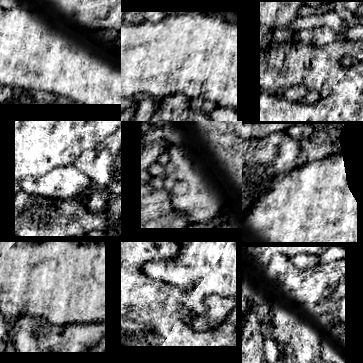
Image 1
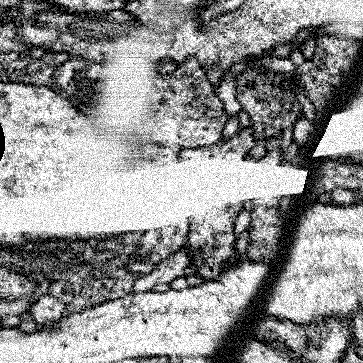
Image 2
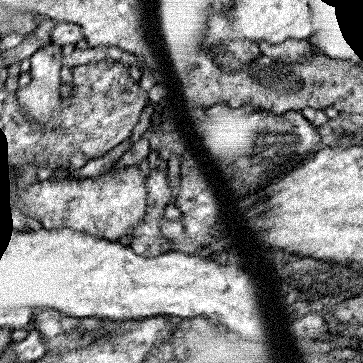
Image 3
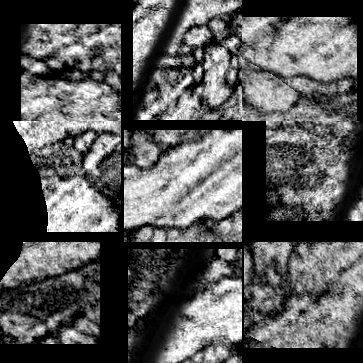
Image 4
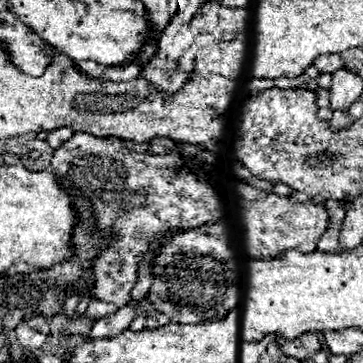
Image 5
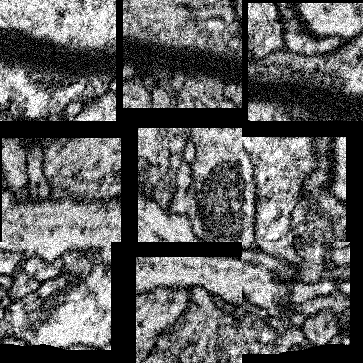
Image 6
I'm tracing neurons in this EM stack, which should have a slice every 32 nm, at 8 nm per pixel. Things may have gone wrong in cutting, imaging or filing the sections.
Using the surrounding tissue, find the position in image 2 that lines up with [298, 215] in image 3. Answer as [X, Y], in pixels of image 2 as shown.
[63, 153]

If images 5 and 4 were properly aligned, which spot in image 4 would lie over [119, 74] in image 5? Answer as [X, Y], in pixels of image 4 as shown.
[336, 86]

